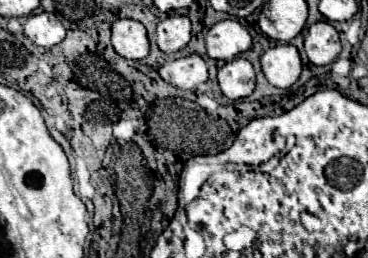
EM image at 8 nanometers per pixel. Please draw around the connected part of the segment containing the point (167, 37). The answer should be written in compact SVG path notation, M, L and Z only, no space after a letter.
M168 16L156 28L156 44L162 52L178 52L190 42L190 20L186 16Z

